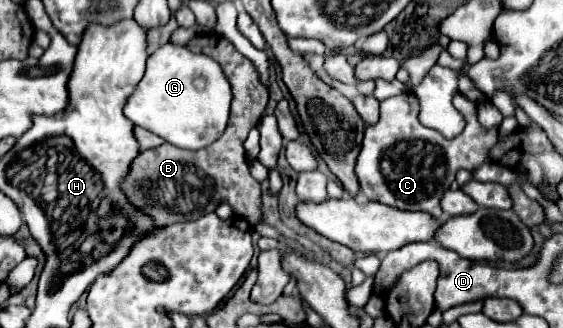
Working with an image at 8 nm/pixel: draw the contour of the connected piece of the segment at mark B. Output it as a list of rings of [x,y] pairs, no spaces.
[[[202,34],[194,36],[186,44],[186,48],[196,54],[206,54],[222,66],[234,94],[228,126],[214,144],[196,152],[172,144],[162,144],[154,150],[142,150],[140,156],[132,162],[132,170],[124,182],[124,192],[128,200],[136,208],[152,216],[158,226],[198,220],[200,216],[214,212],[222,202],[228,202],[234,214],[246,218],[252,226],[256,226],[258,222],[262,222],[262,192],[260,184],[250,174],[242,144],[250,128],[254,128],[262,118],[262,112],[268,104],[268,90],[262,86],[254,64],[244,58],[226,38],[218,34]]]

